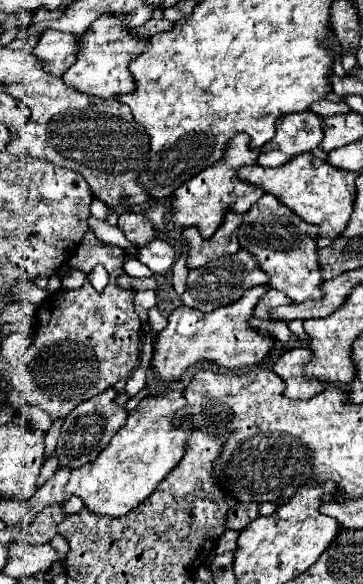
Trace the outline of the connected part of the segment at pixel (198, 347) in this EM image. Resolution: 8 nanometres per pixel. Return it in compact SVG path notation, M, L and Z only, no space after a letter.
M263 284L261 288L249 288L241 300L215 308L213 312L201 312L195 308L179 306L169 314L167 326L159 332L157 344L155 344L155 356L153 356L153 370L161 380L177 380L185 368L197 364L199 360L215 362L223 368L235 370L243 366L253 366L263 360L263 356L273 348L275 338L259 334L251 326L253 310L259 304L259 300L267 294L269 284Z

